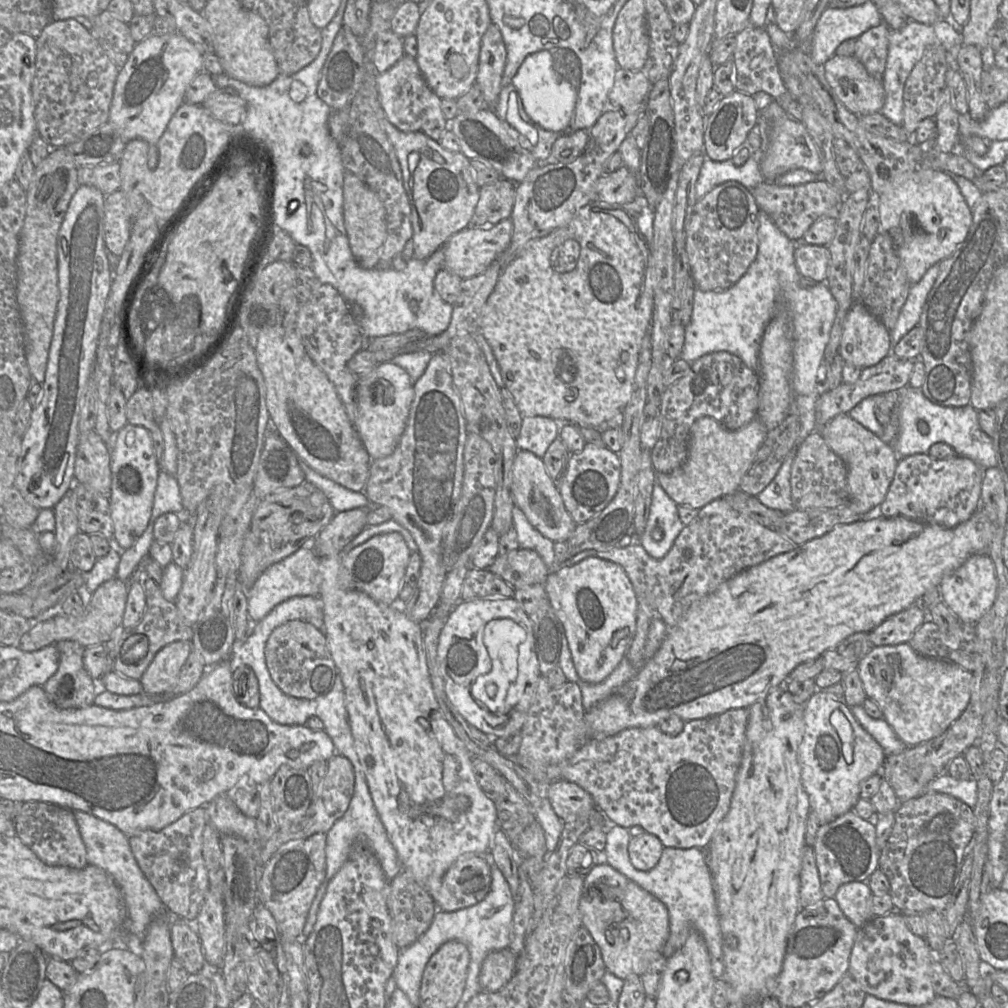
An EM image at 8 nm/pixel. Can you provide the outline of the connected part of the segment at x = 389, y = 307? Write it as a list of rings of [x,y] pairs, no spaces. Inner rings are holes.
[[[337,232],[336,237],[330,240],[330,244],[342,244],[340,259],[325,260],[328,244],[323,244],[324,252],[317,249],[318,252],[313,255],[310,251],[312,255],[311,270],[320,283],[332,285],[350,305],[350,312],[366,339],[402,334],[412,329],[419,329],[427,336],[436,336],[447,329],[451,320],[452,305],[444,302],[434,288],[434,278],[437,272],[443,268],[444,253],[442,248],[436,250],[427,259],[411,258],[404,270],[396,271],[393,268],[380,270],[360,267],[351,252],[347,233],[339,234]]]

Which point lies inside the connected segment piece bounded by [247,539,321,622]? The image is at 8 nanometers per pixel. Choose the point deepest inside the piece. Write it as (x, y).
(298, 574)

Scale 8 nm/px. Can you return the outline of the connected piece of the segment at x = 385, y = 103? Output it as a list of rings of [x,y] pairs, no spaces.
[[[404,54],[387,71],[376,75],[379,102],[386,117],[403,132],[422,132],[435,141],[439,141],[449,128],[449,121],[441,110],[439,98],[427,85],[416,61],[416,57]]]

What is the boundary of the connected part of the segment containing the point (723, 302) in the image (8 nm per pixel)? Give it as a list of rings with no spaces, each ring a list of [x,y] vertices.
[[[766,213],[765,217],[758,217],[758,220],[757,256],[741,279],[723,291],[695,290],[693,312],[685,327],[684,345],[679,358],[691,364],[706,354],[726,351],[738,356],[758,374],[759,350],[765,328],[781,304],[788,311],[792,324],[793,356],[790,413],[799,416],[800,432],[774,479],[756,496],[764,506],[787,513],[795,509],[790,483],[794,458],[802,442],[817,429],[817,376],[819,367],[824,364],[824,351],[838,305],[826,283],[818,283],[810,289],[800,288],[800,274],[794,262],[796,242],[789,240]]]

